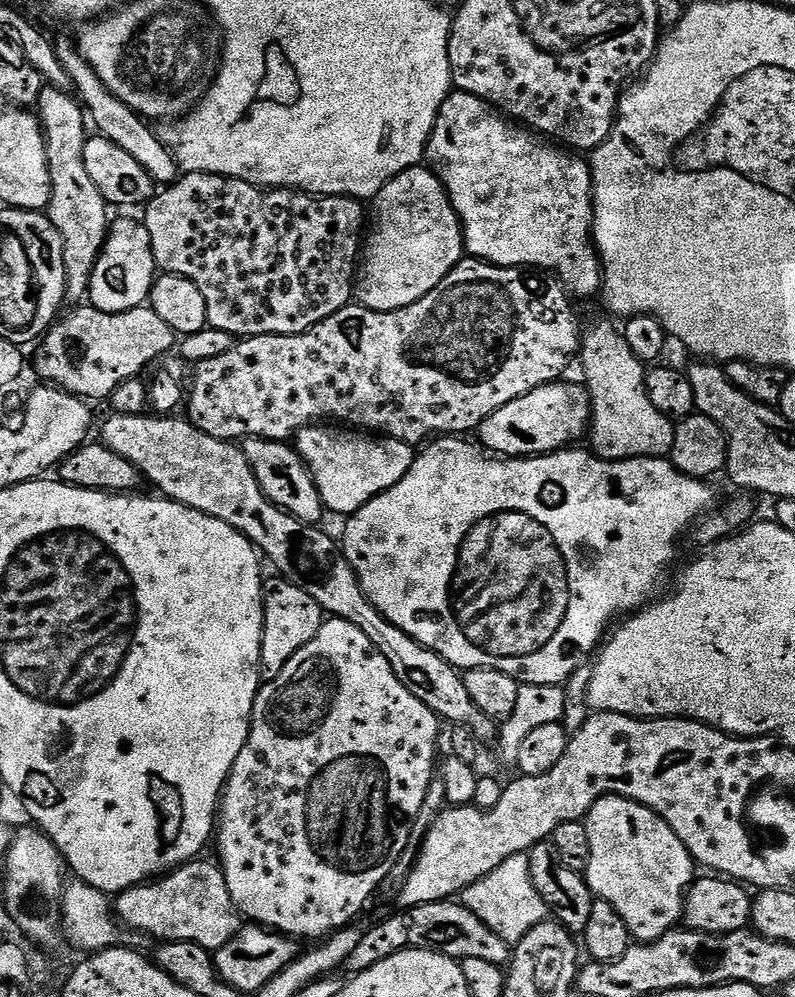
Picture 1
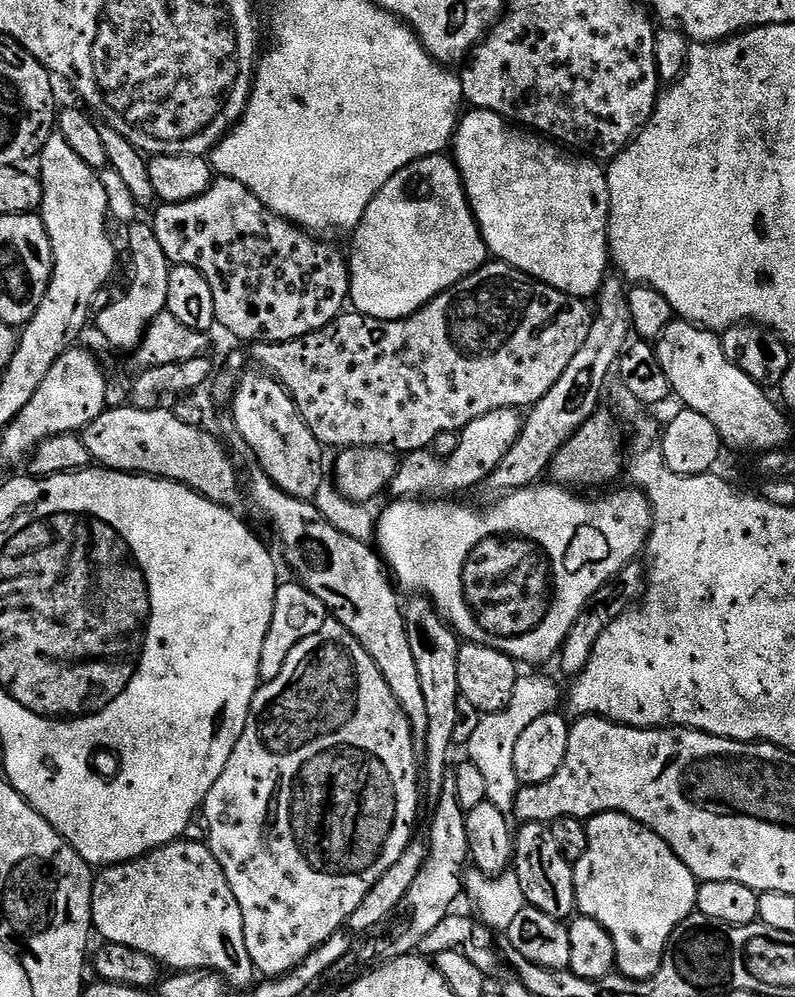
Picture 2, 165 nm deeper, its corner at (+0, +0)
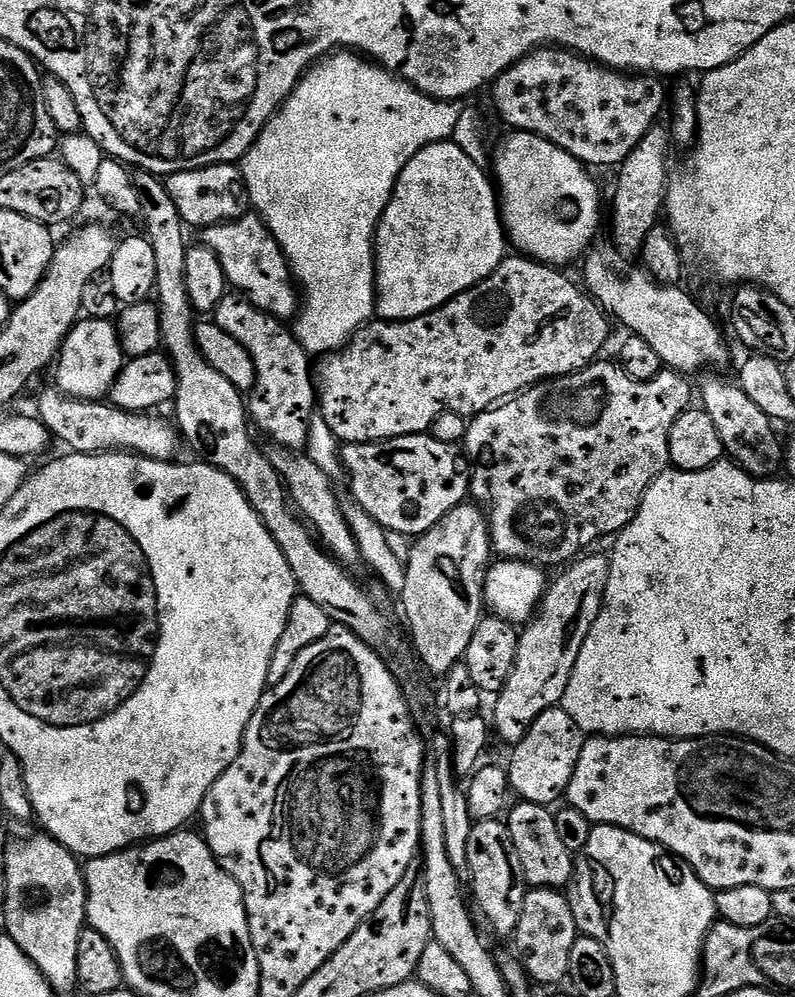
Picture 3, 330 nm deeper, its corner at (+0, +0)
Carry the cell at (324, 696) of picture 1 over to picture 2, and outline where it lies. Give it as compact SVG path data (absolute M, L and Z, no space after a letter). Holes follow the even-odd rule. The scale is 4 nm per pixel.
M329 618L318 630L318 634L310 634L306 642L298 642L294 650L290 650L290 658L286 658L286 666L282 666L282 674L274 678L274 682L261 684L252 700L252 709L246 722L246 730L242 730L242 738L238 738L238 746L234 746L234 754L230 754L230 762L226 770L214 782L210 794L204 799L202 817L208 823L208 849L218 858L222 870L226 874L226 882L230 882L230 890L234 890L234 898L238 898L238 906L242 910L242 922L246 934L246 950L250 950L250 962L253 969L261 977L279 978L285 976L294 966L306 958L334 930L341 928L362 906L366 894L402 858L402 854L414 839L412 831L416 828L416 811L420 808L420 792L422 796L422 772L418 767L418 744L412 738L412 727L398 704L398 698L386 684L386 678L374 666L370 654L338 621Z

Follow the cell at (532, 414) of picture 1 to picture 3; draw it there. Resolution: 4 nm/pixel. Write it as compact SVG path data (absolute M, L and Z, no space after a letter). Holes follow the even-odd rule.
M431 434L403 436L378 444L344 444L340 462L343 471L348 471L351 499L392 534L401 532L419 538L470 496L469 457L459 443L436 440Z

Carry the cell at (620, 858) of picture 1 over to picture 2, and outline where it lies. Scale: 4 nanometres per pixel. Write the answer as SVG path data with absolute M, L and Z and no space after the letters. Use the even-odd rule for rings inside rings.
M603 812L587 821L586 854L575 861L576 906L579 915L589 916L614 938L616 968L619 975L635 980L649 980L664 961L664 951L672 941L674 930L696 912L698 881L692 871L677 858L674 850L644 824L621 812Z

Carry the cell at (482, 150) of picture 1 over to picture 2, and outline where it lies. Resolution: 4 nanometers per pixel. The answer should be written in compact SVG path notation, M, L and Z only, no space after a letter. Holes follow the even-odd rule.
M472 108L461 115L456 126L455 137L450 145L450 152L456 161L456 169L460 171L460 177L464 183L464 193L468 195L468 204L472 207L472 213L476 219L476 225L480 228L484 245L488 247L489 253L499 263L508 264L512 268L522 270L528 276L534 277L535 280L541 280L543 284L548 284L559 292L565 292L571 296L589 298L588 296L595 297L599 293L610 272L610 269L608 269L608 264L610 268L610 253L608 250L610 190L608 189L607 171L595 159L585 158L551 139L505 120L497 112L482 110L481 108Z

